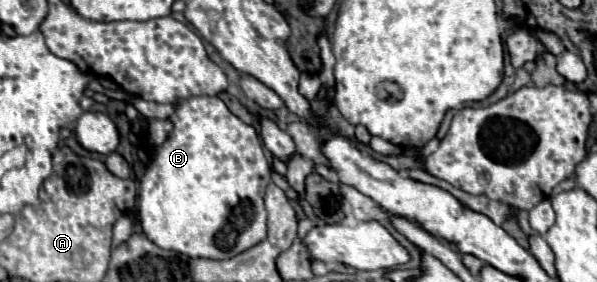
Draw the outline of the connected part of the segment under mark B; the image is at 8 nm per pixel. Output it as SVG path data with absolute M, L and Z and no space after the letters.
M195 96L195 98L177 98L175 100L175 112L171 114L171 124L173 124L173 130L169 134L169 138L157 148L155 152L155 158L151 162L151 166L145 170L141 182L139 182L138 192L138 217L141 219L141 228L143 228L143 234L157 246L161 246L163 250L175 250L179 254L185 254L189 258L211 258L211 260L227 260L227 258L233 258L245 250L249 250L251 246L259 244L261 240L267 238L267 212L265 212L265 204L263 204L263 198L265 198L265 188L267 184L271 182L271 164L267 162L265 158L265 152L263 152L263 142L257 134L257 130L249 124L245 124L243 120L239 120L227 106L221 98L217 96Z

